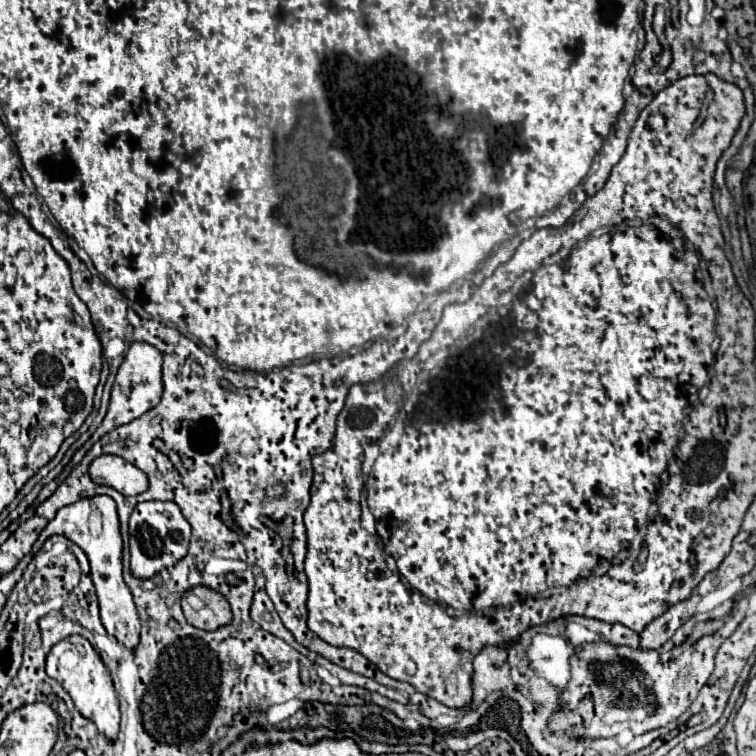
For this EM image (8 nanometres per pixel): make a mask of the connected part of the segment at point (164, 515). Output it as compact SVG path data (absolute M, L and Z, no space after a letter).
M143 501L139 503L129 519L131 533L131 571L135 577L151 577L161 569L177 563L187 555L191 537L191 525L183 517L181 509L173 501Z

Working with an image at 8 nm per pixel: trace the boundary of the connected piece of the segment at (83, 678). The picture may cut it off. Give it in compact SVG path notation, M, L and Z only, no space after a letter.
M69 635L69 637L61 639L59 643L55 643L47 655L47 675L61 683L61 687L71 695L79 713L83 717L91 719L107 739L117 737L119 717L121 717L117 691L113 687L111 675L103 663L101 655L93 649L93 645L85 637Z

